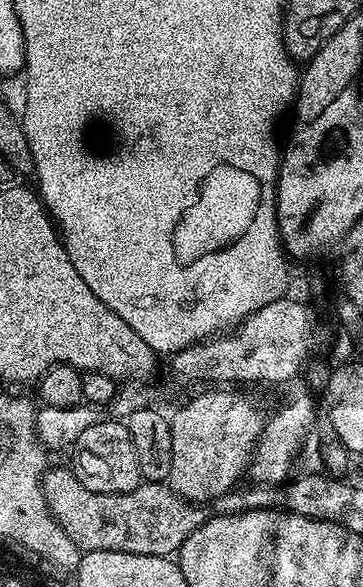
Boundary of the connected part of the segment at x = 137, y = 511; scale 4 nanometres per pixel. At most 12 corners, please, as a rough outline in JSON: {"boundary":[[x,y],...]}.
{"boundary":[[71,468],[44,498],[84,553],[172,557],[210,516],[167,483],[95,493]]}

